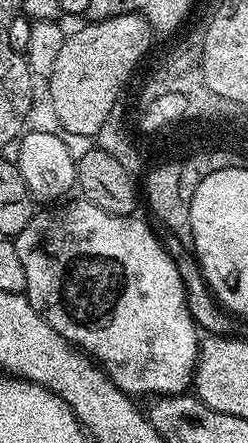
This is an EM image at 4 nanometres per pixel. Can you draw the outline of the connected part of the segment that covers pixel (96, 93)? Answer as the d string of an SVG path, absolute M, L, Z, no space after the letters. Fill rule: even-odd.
M118 18L94 27L82 24L75 34L67 33L48 79L50 106L58 117L59 127L93 139L112 110L110 103L118 86L145 47L146 25L136 18Z

